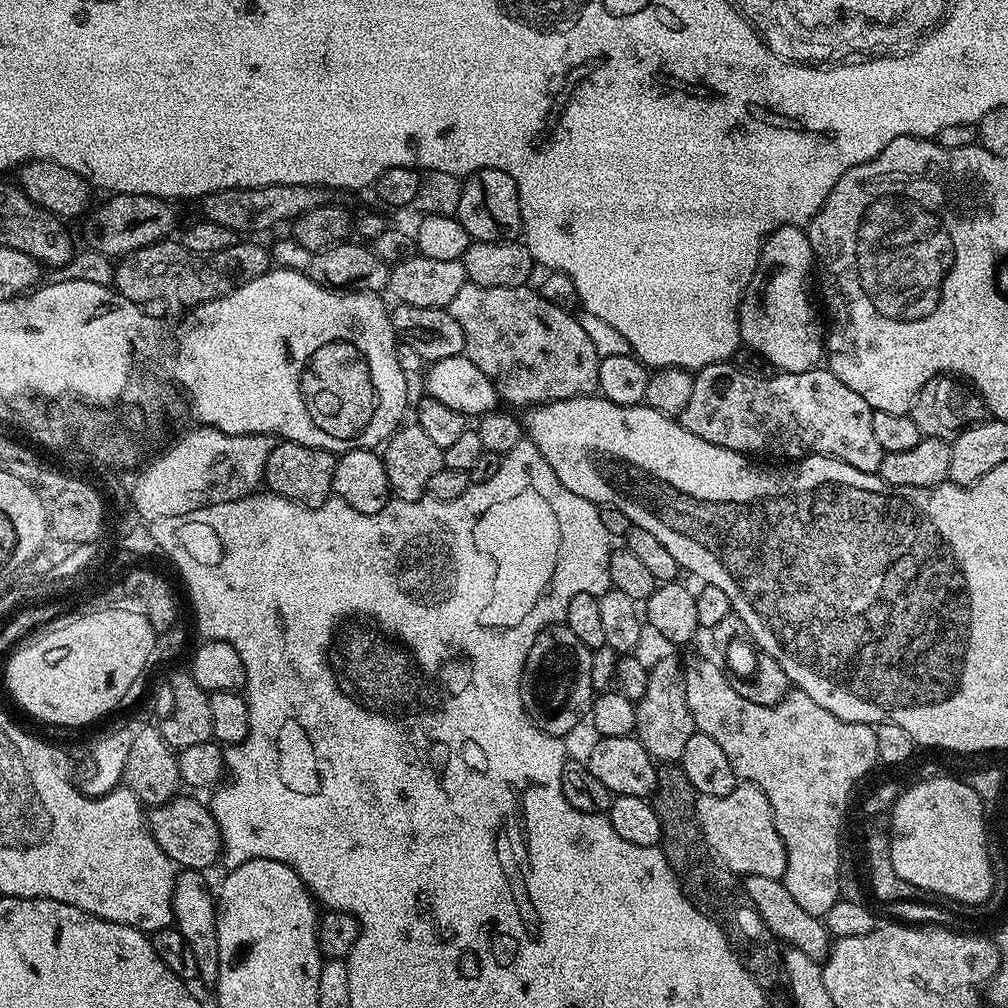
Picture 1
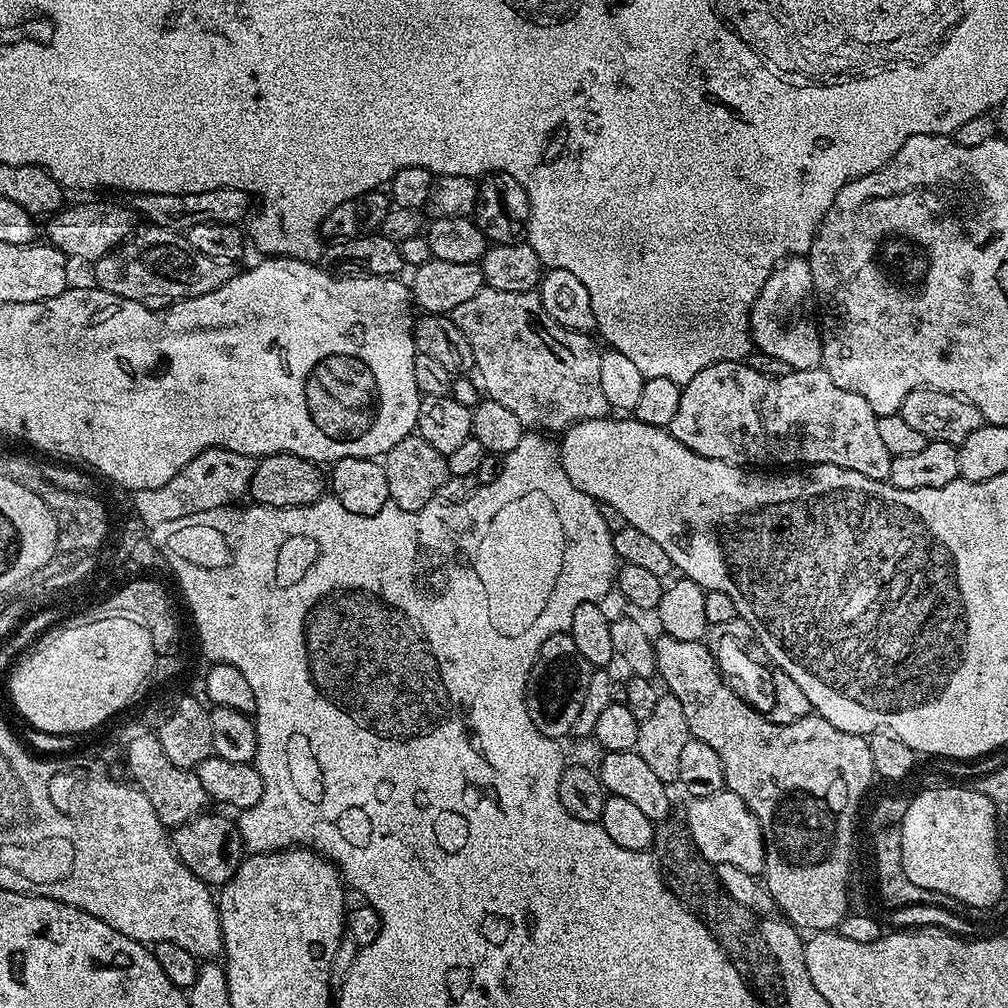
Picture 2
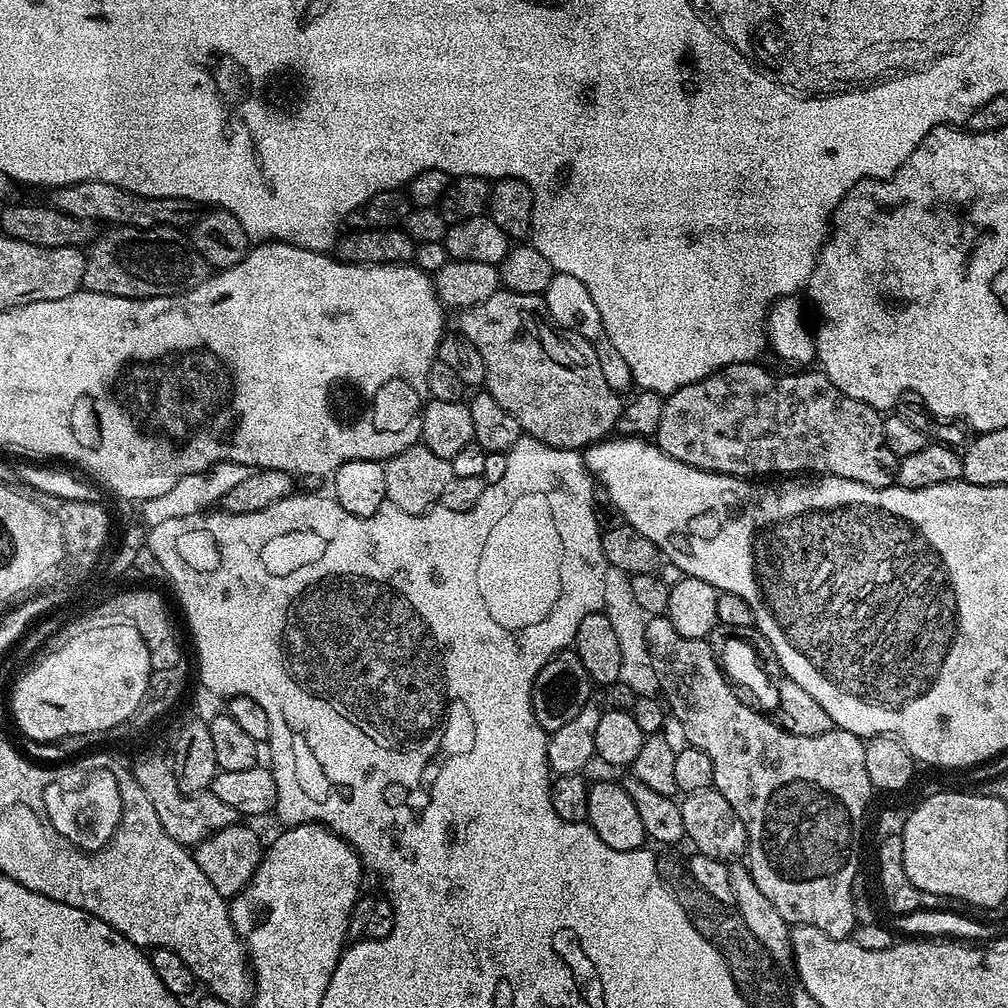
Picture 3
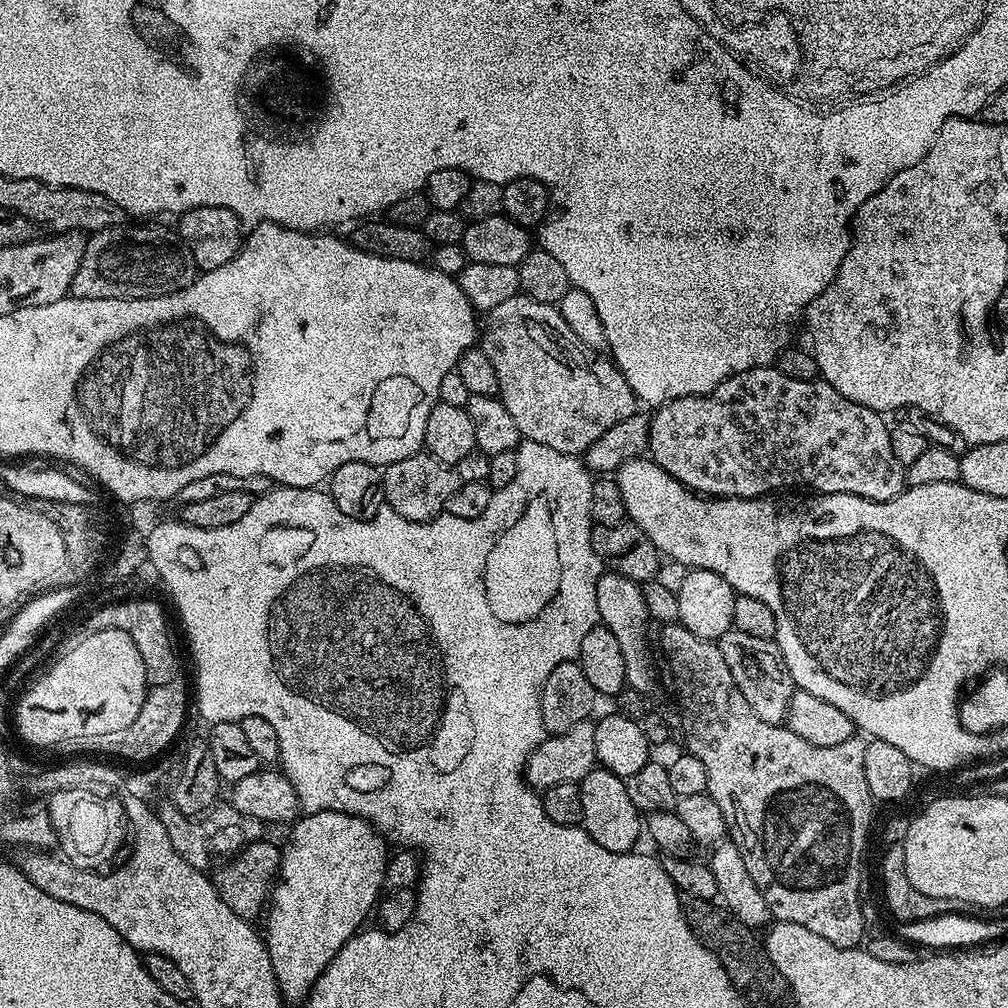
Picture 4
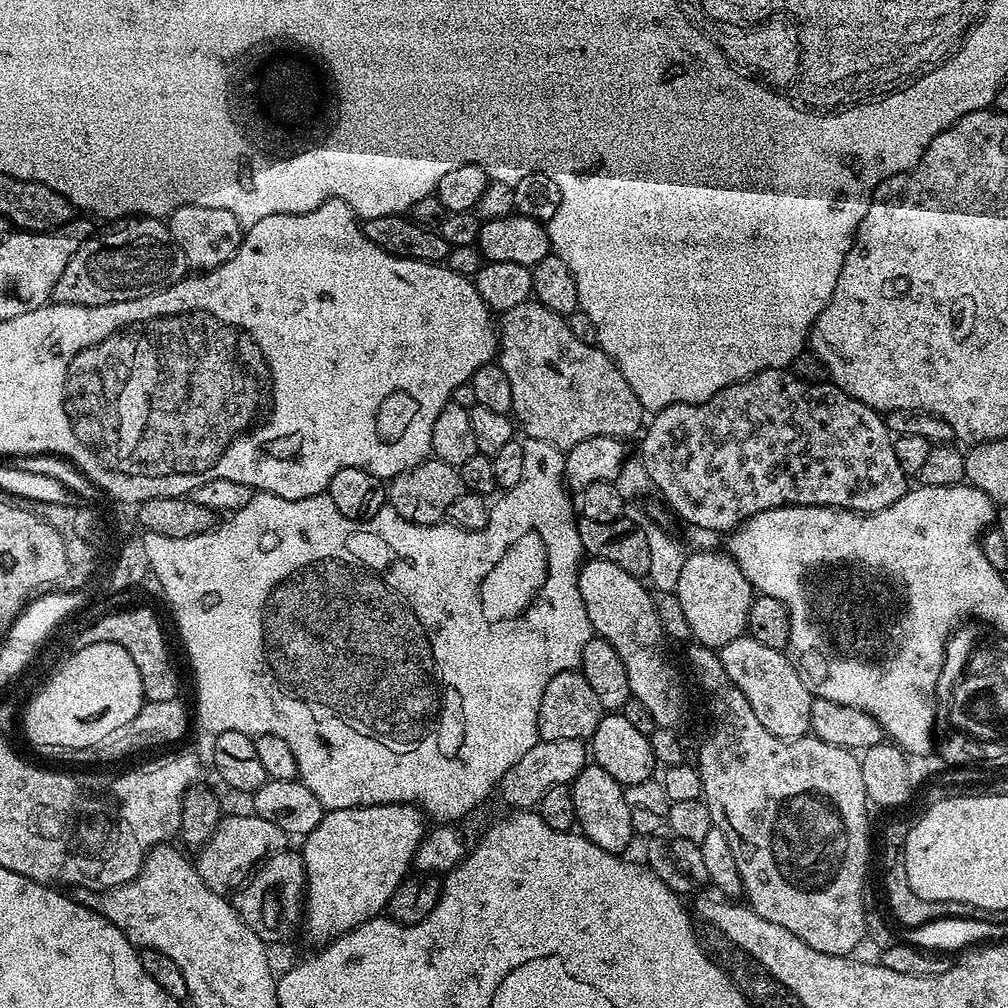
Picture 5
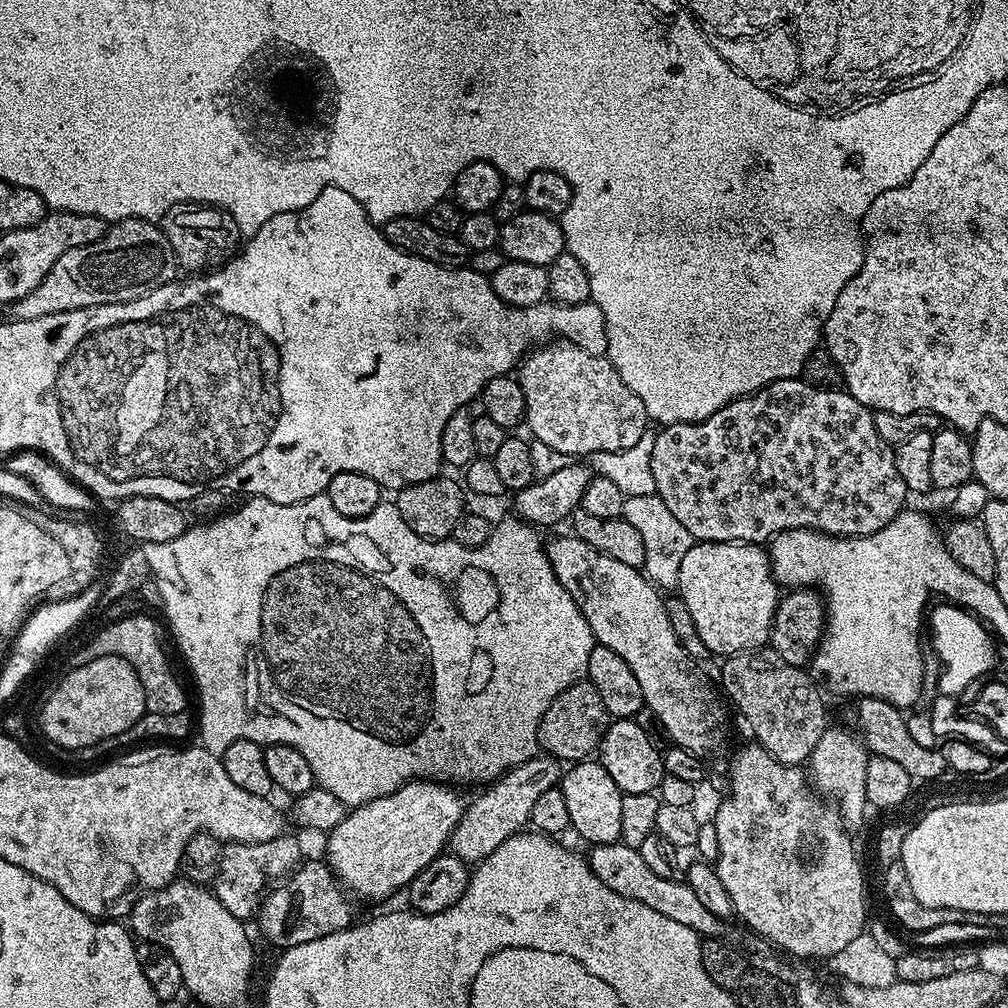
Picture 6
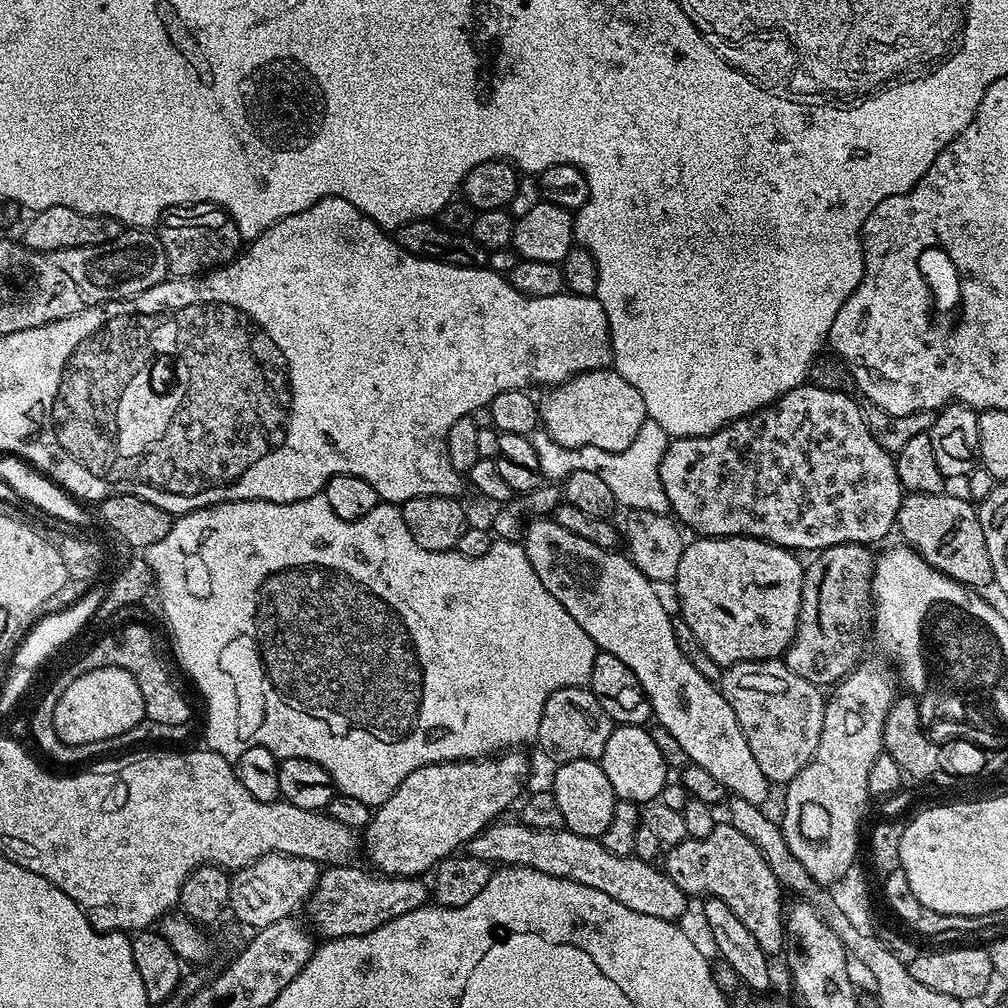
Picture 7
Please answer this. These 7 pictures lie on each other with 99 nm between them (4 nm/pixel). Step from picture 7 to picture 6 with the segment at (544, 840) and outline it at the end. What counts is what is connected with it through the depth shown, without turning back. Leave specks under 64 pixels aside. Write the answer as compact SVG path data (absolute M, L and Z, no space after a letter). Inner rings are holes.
M622 842L615 844L597 844L591 849L592 853L587 853L586 859L594 874L610 886L616 894L622 894L628 900L641 900L652 910L658 910L660 914L666 914L666 918L674 918L674 922L682 922L682 926L690 926L701 938L712 938L717 935L722 924L721 917L710 914L702 902L698 902L698 897L694 895L694 890L683 879L667 880L658 878L650 866L642 859L642 854L638 848L631 848Z

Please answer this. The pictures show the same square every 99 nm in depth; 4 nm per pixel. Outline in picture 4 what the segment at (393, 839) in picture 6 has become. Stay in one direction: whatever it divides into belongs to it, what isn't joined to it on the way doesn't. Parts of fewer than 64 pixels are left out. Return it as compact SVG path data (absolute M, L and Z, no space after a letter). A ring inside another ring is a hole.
M310 812L301 815L291 825L290 831L292 837L288 845L283 845L280 854L280 871L270 893L270 903L266 908L268 921L262 927L262 935L281 996L289 1005L299 1005L307 1000L314 982L318 982L338 950L342 950L350 937L365 927L364 919L373 915L385 891L383 876L386 874L390 848L371 824L345 812Z

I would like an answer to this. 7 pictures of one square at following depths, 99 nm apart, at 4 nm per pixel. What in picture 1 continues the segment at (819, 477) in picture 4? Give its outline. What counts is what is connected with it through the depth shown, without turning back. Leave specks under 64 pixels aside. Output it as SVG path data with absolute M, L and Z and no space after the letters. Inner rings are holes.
M725 362L723 364L708 364L706 367L699 369L693 375L692 381L694 382L694 391L690 394L690 403L686 406L686 410L682 410L682 414L678 418L680 424L686 426L694 434L698 434L698 438L706 438L706 442L714 442L714 446L726 446L726 450L751 454L756 458L789 456L789 461L795 462L806 456L820 456L820 450L828 448L828 432L832 428L832 422L864 422L864 424L868 424L873 413L872 407L866 402L866 398L854 394L854 390L850 390L850 386L846 386L846 382L842 382L824 366L817 366L805 372L777 371L772 377L760 377L743 373L742 370L736 369L733 363Z

